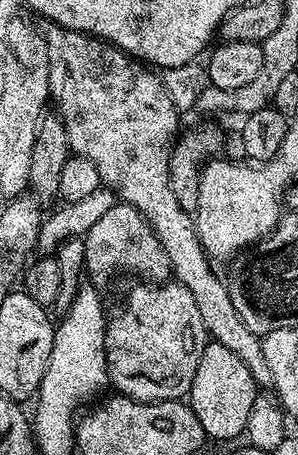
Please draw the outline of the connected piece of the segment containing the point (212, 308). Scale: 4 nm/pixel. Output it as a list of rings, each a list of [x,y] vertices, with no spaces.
[[[48,23],[42,32],[46,51],[49,53],[50,99],[52,103],[56,102],[54,111],[60,116],[66,129],[71,154],[86,157],[86,161],[90,161],[90,165],[98,169],[101,184],[115,191],[119,202],[134,205],[134,209],[138,209],[142,217],[146,217],[166,251],[173,278],[186,285],[192,293],[209,338],[238,354],[254,377],[257,388],[273,388],[273,378],[267,367],[266,355],[262,352],[262,341],[259,336],[247,329],[238,317],[237,310],[230,301],[227,284],[221,278],[217,279],[212,269],[213,264],[201,247],[193,216],[182,209],[178,197],[174,196],[174,189],[170,189],[168,156],[178,110],[172,104],[170,94],[161,82],[161,76],[140,60],[115,47],[113,43],[107,43],[105,39],[95,39],[93,35],[81,31],[68,31],[64,27],[59,27],[57,23]]]

